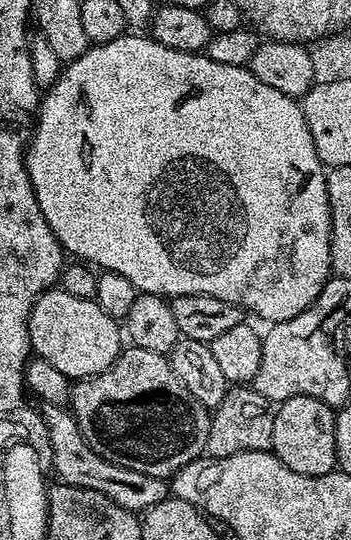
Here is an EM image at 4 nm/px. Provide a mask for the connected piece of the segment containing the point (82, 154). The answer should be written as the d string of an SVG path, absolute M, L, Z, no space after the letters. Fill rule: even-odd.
M126 33L115 41L90 46L83 57L64 64L55 85L48 88L40 100L37 128L33 131L33 140L30 138L27 143L25 167L47 225L51 225L62 248L73 254L70 256L101 271L127 277L138 292L162 297L219 297L219 301L231 301L246 312L254 311L259 318L269 319L270 324L282 323L303 313L331 278L331 213L325 184L327 168L319 153L315 153L315 141L311 141L311 129L307 129L300 102L259 81L248 66L219 65L219 61L211 61L204 53L171 49L141 35L144 34Z

